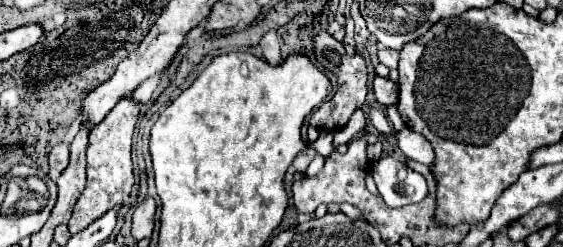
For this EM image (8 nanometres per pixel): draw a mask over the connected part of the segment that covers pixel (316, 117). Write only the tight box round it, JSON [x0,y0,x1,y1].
[310,30,368,132]

